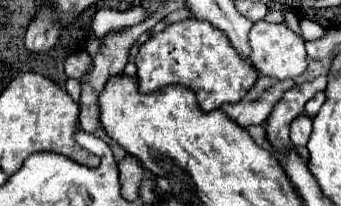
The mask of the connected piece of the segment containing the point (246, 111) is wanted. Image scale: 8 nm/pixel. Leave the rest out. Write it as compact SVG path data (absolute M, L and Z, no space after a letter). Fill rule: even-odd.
M260 76L256 84L248 90L248 96L244 96L238 104L226 104L220 110L242 128L248 128L252 124L262 124L270 116L274 104L292 86L294 86L292 80L280 82L268 76Z

